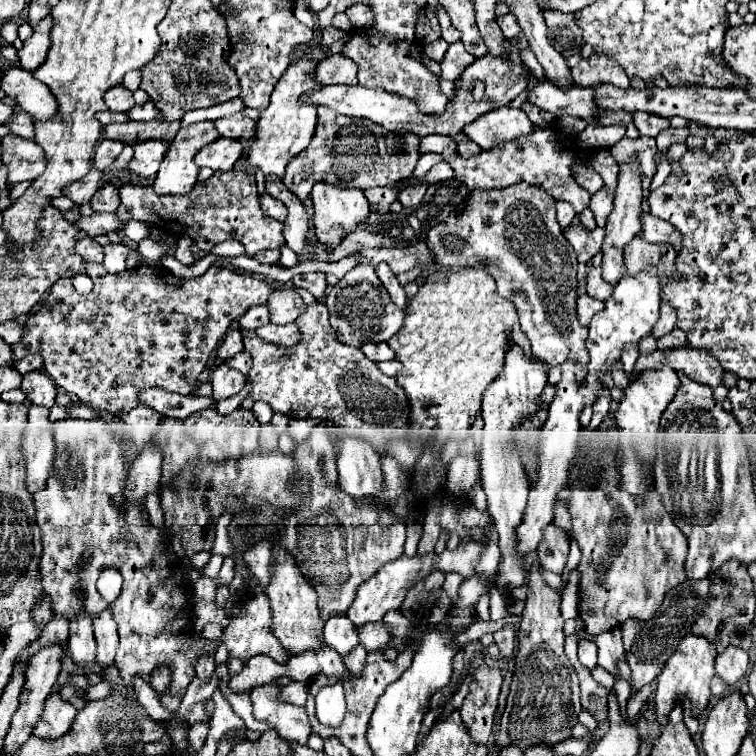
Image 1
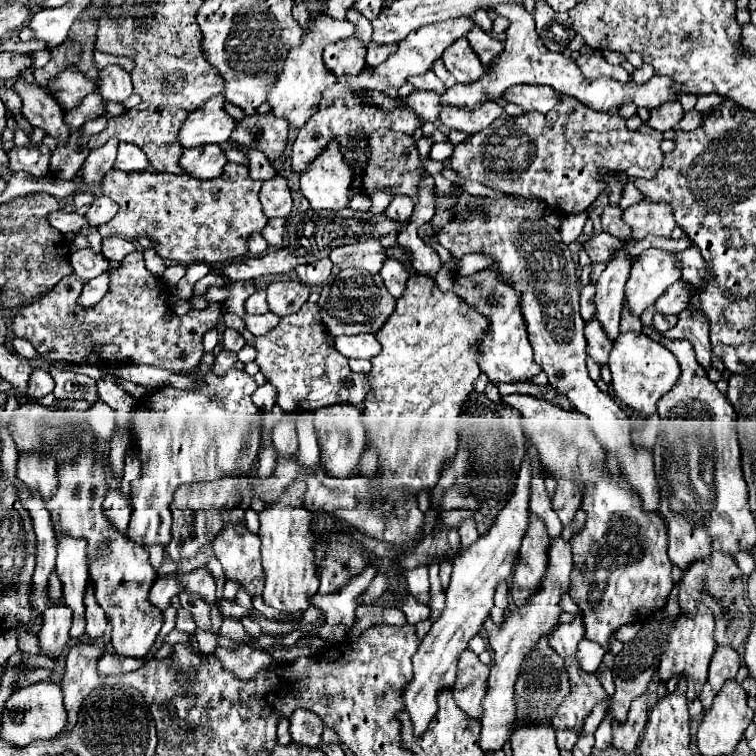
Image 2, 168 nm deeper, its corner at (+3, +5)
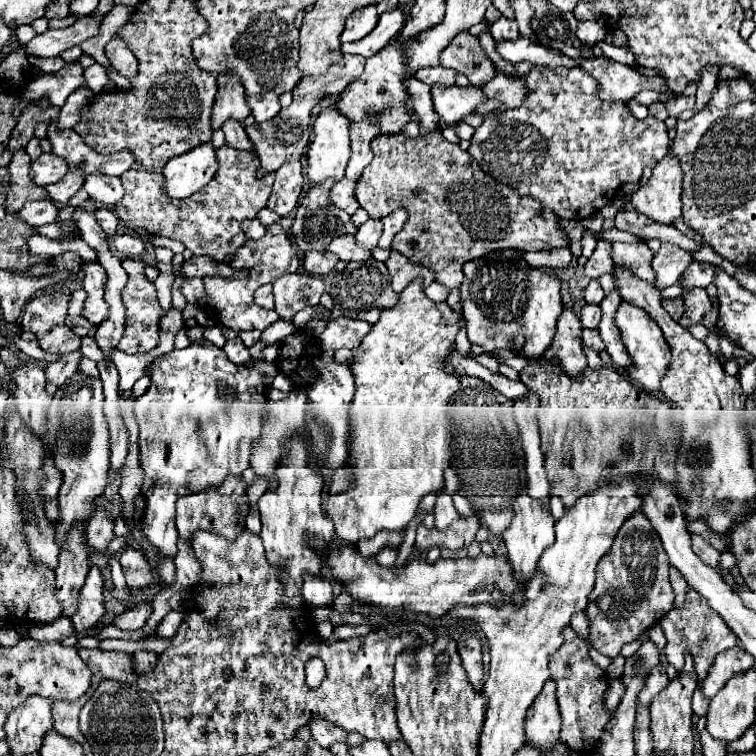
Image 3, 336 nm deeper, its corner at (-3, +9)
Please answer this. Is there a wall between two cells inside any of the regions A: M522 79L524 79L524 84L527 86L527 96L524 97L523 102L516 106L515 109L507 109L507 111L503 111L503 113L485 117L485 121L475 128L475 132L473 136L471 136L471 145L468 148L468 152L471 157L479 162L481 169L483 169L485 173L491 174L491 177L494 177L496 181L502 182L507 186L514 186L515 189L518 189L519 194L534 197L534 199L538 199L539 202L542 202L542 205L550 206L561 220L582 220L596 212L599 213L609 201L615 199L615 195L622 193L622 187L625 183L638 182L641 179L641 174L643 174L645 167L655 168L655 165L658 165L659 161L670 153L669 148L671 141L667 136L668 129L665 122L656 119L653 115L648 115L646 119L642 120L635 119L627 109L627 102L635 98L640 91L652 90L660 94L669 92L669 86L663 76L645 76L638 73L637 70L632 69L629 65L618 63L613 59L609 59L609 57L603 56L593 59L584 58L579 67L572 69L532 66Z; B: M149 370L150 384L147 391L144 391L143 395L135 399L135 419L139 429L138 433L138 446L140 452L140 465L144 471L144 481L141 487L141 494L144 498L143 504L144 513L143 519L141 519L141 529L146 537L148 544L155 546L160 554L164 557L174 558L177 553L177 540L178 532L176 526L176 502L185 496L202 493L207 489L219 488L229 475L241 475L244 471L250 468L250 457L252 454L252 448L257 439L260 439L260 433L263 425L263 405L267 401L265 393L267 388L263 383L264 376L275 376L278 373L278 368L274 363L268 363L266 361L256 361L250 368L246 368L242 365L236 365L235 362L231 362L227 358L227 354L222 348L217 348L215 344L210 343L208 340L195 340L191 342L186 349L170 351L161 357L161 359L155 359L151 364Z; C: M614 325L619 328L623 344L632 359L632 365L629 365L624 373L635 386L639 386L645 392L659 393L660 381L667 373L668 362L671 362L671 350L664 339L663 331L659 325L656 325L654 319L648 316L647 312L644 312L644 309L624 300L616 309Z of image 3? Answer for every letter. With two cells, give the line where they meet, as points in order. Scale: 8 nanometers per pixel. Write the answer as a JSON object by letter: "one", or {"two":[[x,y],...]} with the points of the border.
{"A":{"two":[[580,65],[596,82],[595,94],[600,99],[626,102]]},"B":"one","C":"one"}

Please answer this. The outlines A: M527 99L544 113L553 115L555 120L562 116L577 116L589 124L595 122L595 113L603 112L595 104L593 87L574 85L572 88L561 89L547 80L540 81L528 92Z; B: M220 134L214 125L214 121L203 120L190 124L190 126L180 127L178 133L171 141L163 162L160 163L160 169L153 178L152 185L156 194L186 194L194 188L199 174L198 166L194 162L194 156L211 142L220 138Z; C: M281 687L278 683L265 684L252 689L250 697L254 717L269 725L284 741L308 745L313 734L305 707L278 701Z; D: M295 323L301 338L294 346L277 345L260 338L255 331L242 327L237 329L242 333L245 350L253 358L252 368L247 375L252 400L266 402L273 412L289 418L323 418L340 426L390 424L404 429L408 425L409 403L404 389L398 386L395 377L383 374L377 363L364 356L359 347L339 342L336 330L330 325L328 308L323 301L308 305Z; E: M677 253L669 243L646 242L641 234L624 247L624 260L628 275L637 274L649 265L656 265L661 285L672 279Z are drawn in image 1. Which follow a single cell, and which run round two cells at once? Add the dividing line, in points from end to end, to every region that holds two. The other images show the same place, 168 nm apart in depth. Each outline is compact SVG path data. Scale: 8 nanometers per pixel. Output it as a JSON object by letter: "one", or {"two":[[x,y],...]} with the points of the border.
{"A":"one","B":"one","C":"one","D":"one","E":"one"}

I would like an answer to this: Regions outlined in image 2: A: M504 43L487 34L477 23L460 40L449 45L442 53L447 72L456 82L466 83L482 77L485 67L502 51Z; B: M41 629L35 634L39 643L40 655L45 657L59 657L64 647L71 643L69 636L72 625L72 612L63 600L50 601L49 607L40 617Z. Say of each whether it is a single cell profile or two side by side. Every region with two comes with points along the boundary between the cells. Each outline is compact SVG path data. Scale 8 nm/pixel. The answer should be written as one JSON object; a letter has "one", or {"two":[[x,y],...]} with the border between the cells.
{"A":{"two":[[465,36],[469,47],[485,66]]},"B":"one"}

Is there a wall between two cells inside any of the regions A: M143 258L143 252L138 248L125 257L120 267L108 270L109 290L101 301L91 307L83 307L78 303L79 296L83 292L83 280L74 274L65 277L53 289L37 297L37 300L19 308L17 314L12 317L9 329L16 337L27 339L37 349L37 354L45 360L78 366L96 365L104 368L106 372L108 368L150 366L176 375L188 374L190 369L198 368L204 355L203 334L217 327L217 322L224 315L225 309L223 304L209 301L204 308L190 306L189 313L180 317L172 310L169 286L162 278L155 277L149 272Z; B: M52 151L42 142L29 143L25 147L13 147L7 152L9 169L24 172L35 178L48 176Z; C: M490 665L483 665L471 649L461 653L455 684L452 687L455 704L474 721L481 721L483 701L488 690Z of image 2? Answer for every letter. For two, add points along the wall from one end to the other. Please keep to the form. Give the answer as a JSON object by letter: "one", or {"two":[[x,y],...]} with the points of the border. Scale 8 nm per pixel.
{"A":"one","B":"one","C":"one"}

